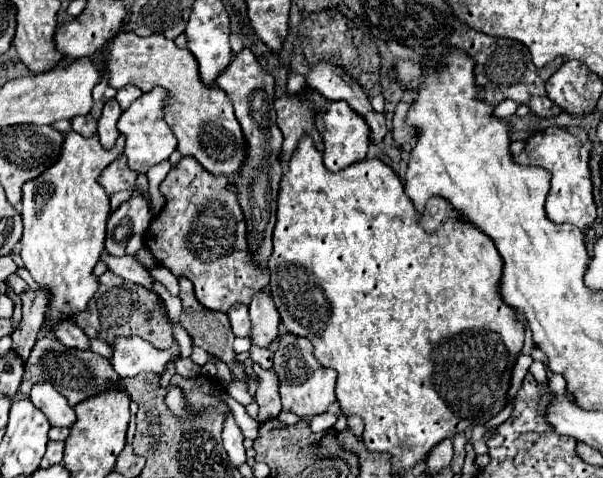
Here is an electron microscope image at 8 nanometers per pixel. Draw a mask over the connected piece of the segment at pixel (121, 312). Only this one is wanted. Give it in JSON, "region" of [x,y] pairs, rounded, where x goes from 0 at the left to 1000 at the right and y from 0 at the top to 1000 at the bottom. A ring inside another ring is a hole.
{"region":[[[174,567],[164,579],[164,605],[154,617],[154,626],[148,630],[148,642],[141,651],[134,651],[131,659],[121,659],[121,672],[148,701],[148,705],[161,705],[167,713],[177,713],[181,722],[191,713],[191,705],[207,701],[231,701],[237,709],[244,709],[254,726],[260,730],[280,730],[287,722],[287,701],[284,701],[284,680],[277,672],[277,651],[264,642],[264,617],[257,617],[254,609],[197,584],[197,575],[184,575],[184,567]],[[244,655],[254,655],[254,667],[244,672]]]}

